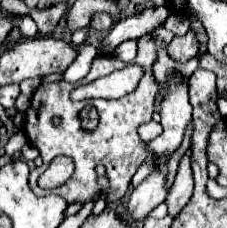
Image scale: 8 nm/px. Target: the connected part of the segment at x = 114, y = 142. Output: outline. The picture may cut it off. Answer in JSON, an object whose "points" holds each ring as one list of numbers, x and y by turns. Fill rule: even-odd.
{"points":[[149,34,141,36,137,42,139,42,139,52,137,52,137,58,133,60,133,64,143,68,143,76,139,80,139,86,131,94,127,94,123,98,117,98,117,100,89,100,89,104,93,104,97,108,97,112,99,112,99,126,93,132,85,132,81,128,81,122,79,122,79,112,87,106,87,102,73,102,69,98,69,92,79,84,45,82,45,84,41,83,34,92,31,98,31,106,25,112,24,128,27,138,39,150,43,159,42,166,31,170,29,175,30,188,37,196,44,196,50,193,59,194,69,204,87,202,93,196,99,196,97,174,95,174,95,166,97,164,103,164,107,168,107,174,105,174,109,178,107,204,111,204,111,202,115,202,115,200,125,196,133,174,149,158,147,156,149,152,143,148,143,142,141,142,141,138,137,134,137,128,143,122,151,120,151,114,155,110,155,94,159,90,155,80,153,80,153,70,151,70,151,64,155,62,155,56,157,56,155,42,153,42,153,38],[53,116,61,118,59,126,53,124],[59,154,65,154,65,156,73,158,75,172,63,186,53,190,43,190,38,186,38,178,49,167,54,157,59,156]]}

